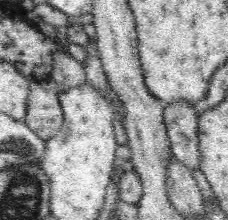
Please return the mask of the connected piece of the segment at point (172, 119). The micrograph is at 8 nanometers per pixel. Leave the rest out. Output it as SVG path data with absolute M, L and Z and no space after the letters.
M176 104L164 110L164 122L168 128L168 140L172 148L172 156L184 162L190 170L200 170L200 138L198 138L198 116L194 114L194 106Z

